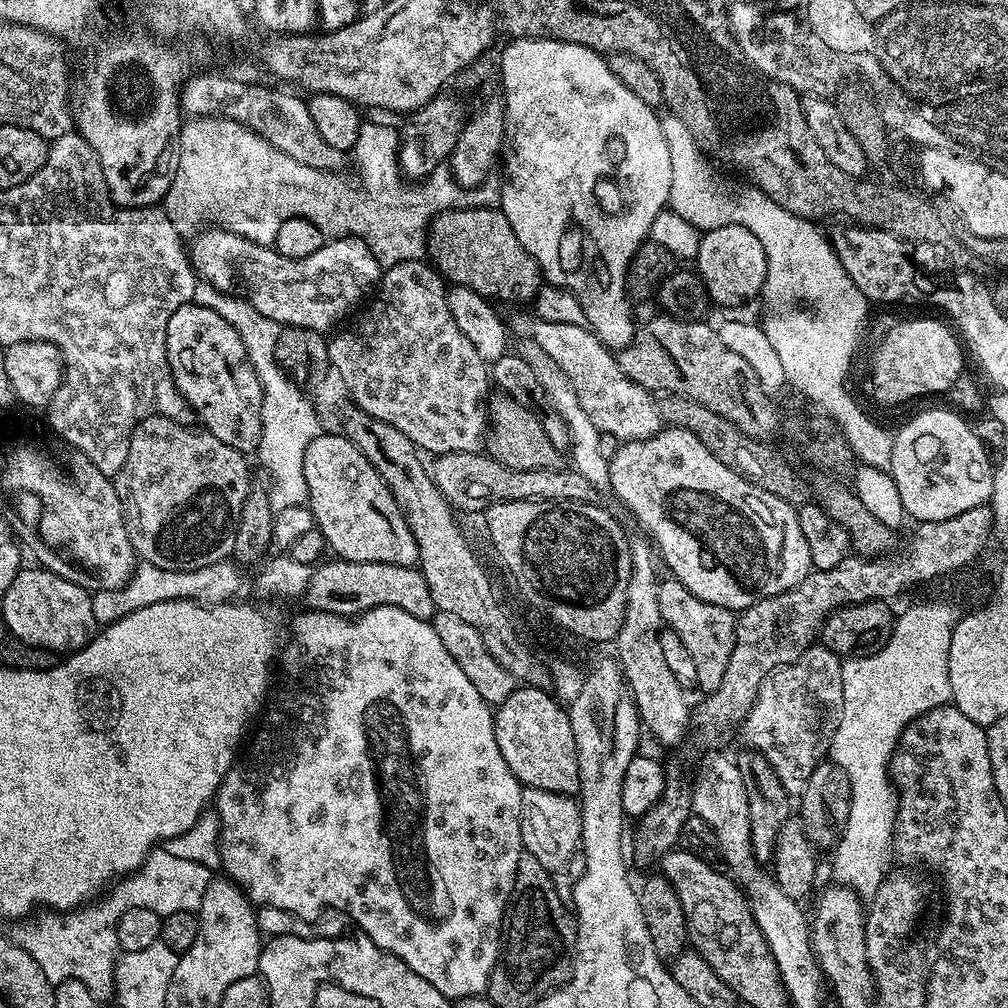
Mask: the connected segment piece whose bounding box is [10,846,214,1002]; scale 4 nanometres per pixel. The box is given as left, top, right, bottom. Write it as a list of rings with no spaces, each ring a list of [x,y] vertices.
[[[157,846],[137,872],[123,877],[99,902],[89,902],[63,914],[41,911],[35,918],[19,921],[10,935],[26,954],[30,954],[30,958],[34,958],[34,962],[38,962],[38,966],[42,966],[42,974],[46,974],[53,986],[77,980],[88,987],[96,1000],[111,1001],[116,991],[115,968],[120,952],[116,929],[118,918],[122,918],[126,910],[135,908],[149,908],[161,918],[179,912],[199,913],[202,894],[206,894],[206,886],[210,886],[213,879],[213,869],[178,858],[164,847]]]

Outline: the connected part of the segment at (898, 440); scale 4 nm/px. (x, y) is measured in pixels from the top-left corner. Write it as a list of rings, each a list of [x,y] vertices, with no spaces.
[[[928,408],[918,413],[913,420],[901,426],[900,433],[895,433],[892,442],[890,471],[898,486],[898,494],[902,494],[905,513],[911,519],[913,516],[916,522],[942,522],[946,518],[966,514],[966,510],[974,510],[974,506],[979,504],[988,504],[992,498],[994,460],[988,457],[989,449],[979,440],[975,427],[964,421],[967,419],[961,413],[944,408]]]

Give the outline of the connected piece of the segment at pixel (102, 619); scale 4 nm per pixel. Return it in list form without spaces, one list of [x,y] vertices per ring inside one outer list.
[[[223,560],[198,570],[179,572],[178,570],[162,570],[153,564],[137,563],[132,577],[120,588],[106,590],[101,588],[91,593],[92,609],[97,625],[107,626],[115,620],[126,618],[139,608],[154,606],[163,600],[195,600],[198,604],[227,604],[240,588],[241,569],[235,563]]]

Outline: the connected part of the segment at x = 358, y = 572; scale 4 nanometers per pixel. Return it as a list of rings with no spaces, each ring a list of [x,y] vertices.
[[[339,558],[325,559],[319,563],[310,578],[306,591],[307,607],[317,612],[329,612],[335,616],[361,616],[378,606],[398,606],[414,618],[431,621],[438,609],[426,586],[426,578],[419,567],[394,566],[386,562],[354,562]]]

